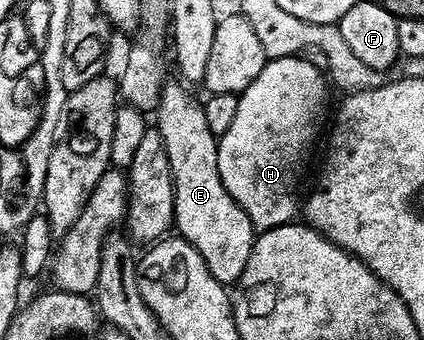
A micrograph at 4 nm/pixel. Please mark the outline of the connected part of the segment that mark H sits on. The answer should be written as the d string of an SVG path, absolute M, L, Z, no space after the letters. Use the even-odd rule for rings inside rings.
M304 56L266 60L263 71L238 96L235 120L217 142L223 187L243 207L254 230L290 224L299 213L297 188L305 156L321 129L329 105L330 82Z

